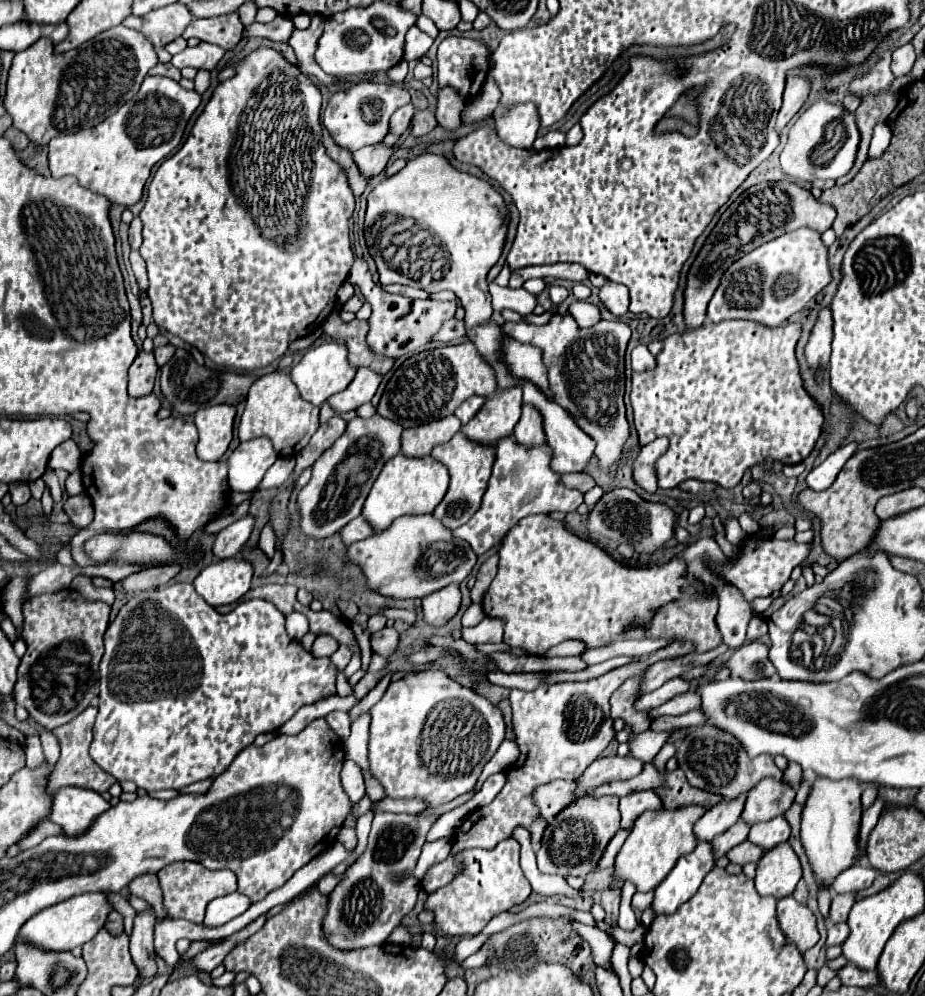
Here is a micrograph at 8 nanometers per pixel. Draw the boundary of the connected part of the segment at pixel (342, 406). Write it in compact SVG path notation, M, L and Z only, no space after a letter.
M360 367L356 371L356 377L352 379L352 383L344 391L330 397L326 403L338 415L346 413L346 411L352 411L352 409L358 409L362 403L368 403L374 397L380 381L382 381L382 375L378 375L378 373L374 373L366 367Z

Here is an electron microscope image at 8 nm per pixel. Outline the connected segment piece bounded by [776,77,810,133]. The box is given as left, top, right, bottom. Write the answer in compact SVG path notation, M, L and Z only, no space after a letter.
M790 77L786 81L786 89L784 89L784 101L782 101L782 109L778 113L776 119L776 129L778 133L786 127L786 123L800 111L800 107L804 105L806 97L810 91L810 83L806 79L800 77Z

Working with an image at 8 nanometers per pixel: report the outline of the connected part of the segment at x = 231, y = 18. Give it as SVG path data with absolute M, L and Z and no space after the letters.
M230 13L222 17L194 19L194 23L190 23L184 31L184 37L198 37L200 41L220 45L222 49L232 49L242 39L242 29L244 25L238 13Z

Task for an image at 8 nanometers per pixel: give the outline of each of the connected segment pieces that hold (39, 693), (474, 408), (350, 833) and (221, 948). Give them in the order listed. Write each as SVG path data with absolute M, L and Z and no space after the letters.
M64 589L32 597L22 605L22 611L22 635L28 651L18 665L14 701L22 705L38 725L54 729L72 721L98 697L98 663L104 653L102 637L108 627L110 607L100 601L86 601L74 589Z
M470 397L470 399L466 399L460 407L458 407L458 411L454 413L460 421L462 421L462 425L466 425L476 413L478 413L478 409L482 409L482 405L488 401L488 397Z
M342 827L340 833L338 833L338 841L346 847L346 849L354 849L356 843L358 843L358 837L356 837L356 831L352 827Z
M266 913L260 915L258 919L254 919L252 923L248 923L244 929L236 931L234 935L230 935L228 939L224 939L220 945L214 945L214 947L198 953L194 957L194 963L196 963L198 971L212 971L212 969L216 969L224 961L224 957L232 951L232 947L236 947L238 943L244 943L248 937L252 937L256 931L260 931L264 923L266 923Z

